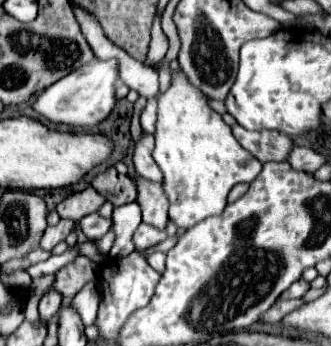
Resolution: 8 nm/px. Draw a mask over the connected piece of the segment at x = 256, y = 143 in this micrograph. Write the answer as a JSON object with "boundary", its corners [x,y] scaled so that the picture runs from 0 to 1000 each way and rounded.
{"boundary":[[[719,355],[701,367],[713,408],[779,465],[858,465],[882,431],[882,402],[840,379],[749,379]]]}

